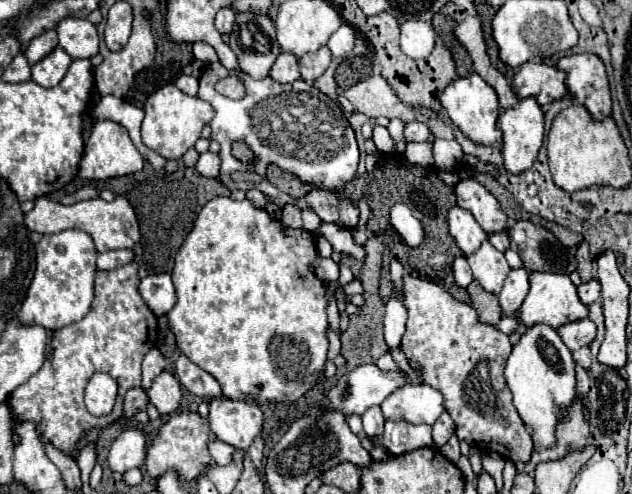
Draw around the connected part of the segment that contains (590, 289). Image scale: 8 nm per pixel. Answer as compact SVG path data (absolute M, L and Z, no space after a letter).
M593 279L593 281L589 281L589 283L579 285L579 287L577 287L577 293L579 293L579 299L581 299L583 305L593 305L593 303L597 303L599 297L601 297L601 285Z

